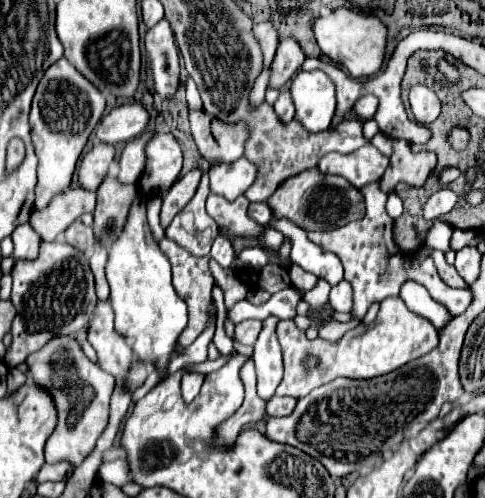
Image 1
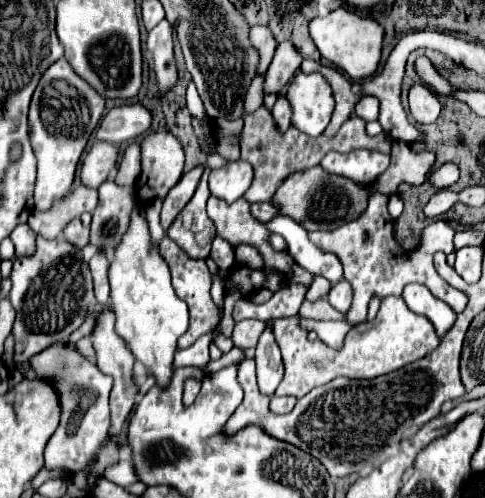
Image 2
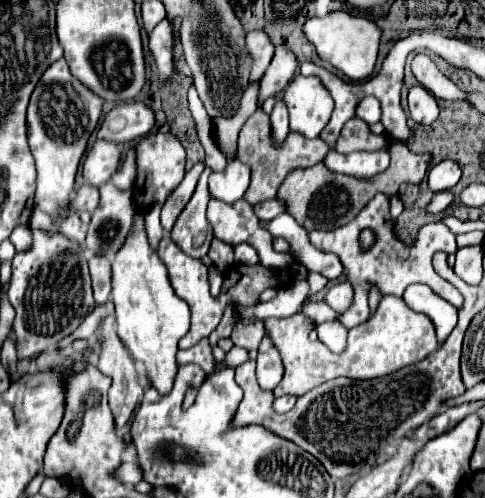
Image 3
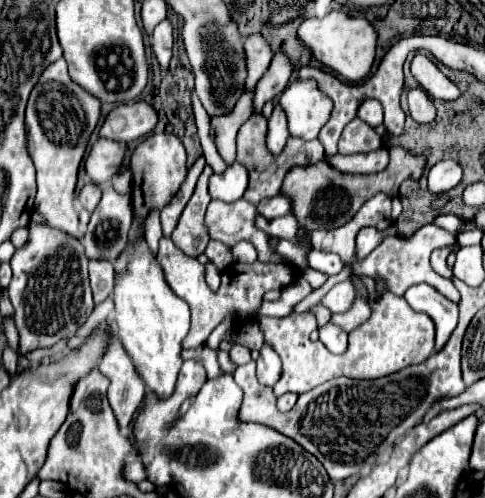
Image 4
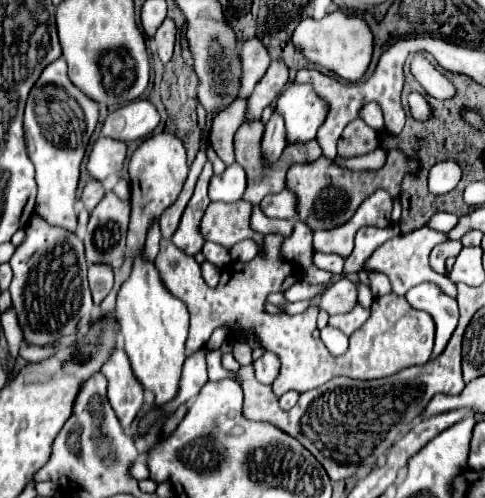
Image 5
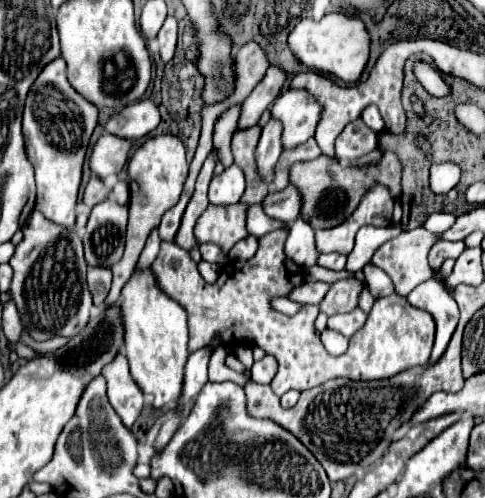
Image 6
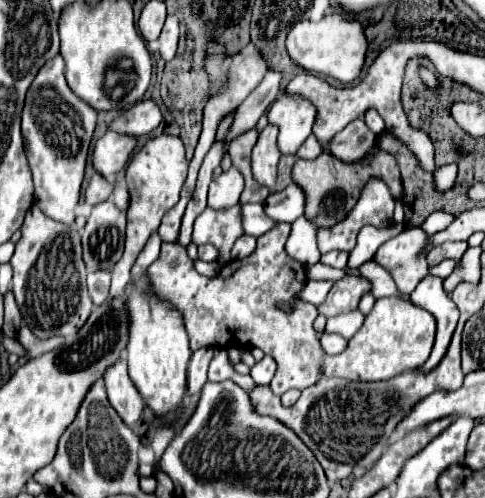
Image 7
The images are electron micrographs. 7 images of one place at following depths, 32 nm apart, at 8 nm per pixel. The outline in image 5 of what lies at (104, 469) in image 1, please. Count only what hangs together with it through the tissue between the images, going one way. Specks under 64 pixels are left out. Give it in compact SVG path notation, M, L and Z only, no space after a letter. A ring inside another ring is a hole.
M142 454L132 462L132 466L130 466L130 476L132 476L134 480L144 480L144 478L148 478L146 460L144 460L144 456L142 456Z

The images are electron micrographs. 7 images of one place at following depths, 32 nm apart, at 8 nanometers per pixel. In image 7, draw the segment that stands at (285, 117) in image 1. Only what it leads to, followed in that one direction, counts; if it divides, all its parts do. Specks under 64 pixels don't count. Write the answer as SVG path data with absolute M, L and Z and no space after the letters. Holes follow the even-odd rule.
M268 124L260 132L260 138L252 152L254 178L262 186L268 186L268 188L272 188L276 182L276 166L278 166L278 158L280 158L280 150L276 148L276 136L278 136L276 128L272 128L272 124Z

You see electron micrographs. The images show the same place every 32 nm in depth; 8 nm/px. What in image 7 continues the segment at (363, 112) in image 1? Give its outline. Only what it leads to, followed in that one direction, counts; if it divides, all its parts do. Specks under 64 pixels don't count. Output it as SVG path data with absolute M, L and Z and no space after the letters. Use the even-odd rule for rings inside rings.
M374 108L366 112L364 122L366 122L366 126L368 126L374 134L382 134L382 132L384 132L384 120L380 118L380 114L378 114Z

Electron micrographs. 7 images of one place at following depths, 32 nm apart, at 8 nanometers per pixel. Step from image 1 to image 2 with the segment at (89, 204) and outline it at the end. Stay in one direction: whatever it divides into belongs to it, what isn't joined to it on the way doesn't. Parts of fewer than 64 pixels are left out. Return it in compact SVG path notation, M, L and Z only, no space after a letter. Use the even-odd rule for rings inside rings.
M78 186L74 192L70 192L70 196L56 200L50 210L32 212L28 224L36 234L42 234L46 238L58 238L68 220L80 216L82 212L92 212L96 204L98 192L86 186Z

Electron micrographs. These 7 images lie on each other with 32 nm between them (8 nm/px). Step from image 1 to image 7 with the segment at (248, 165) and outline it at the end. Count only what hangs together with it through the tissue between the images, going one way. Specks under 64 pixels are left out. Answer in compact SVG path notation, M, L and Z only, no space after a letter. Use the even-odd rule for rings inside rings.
M230 168L222 172L218 178L212 180L210 192L208 192L208 206L220 210L220 208L230 208L238 202L240 194L244 190L244 178L238 172L238 168Z

